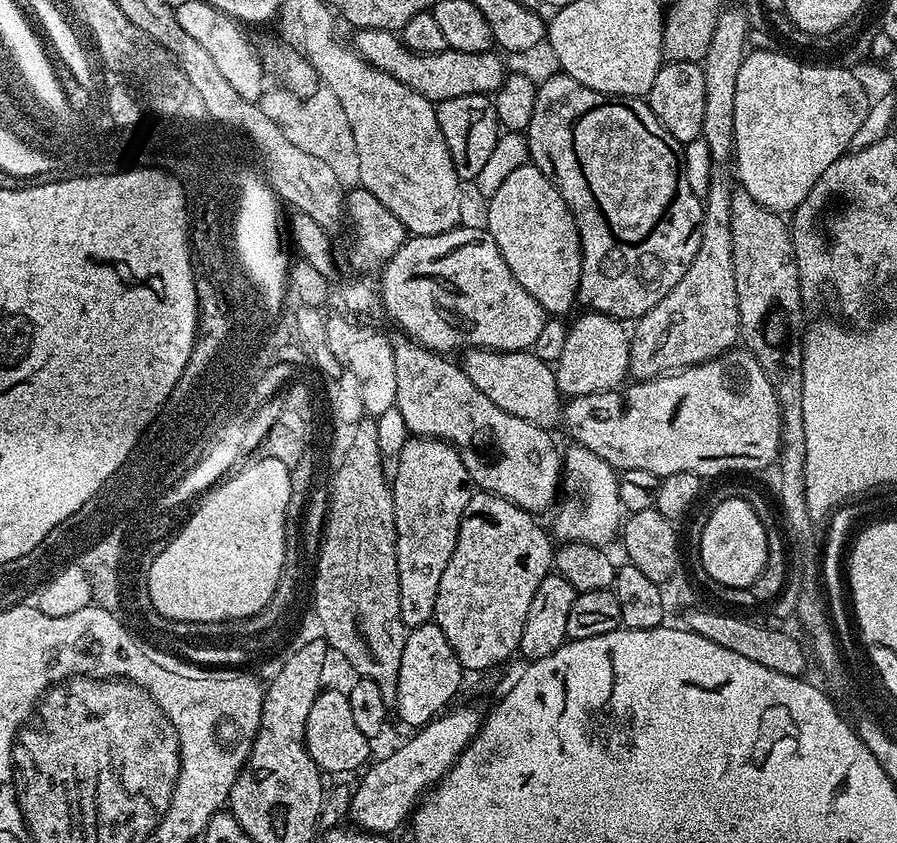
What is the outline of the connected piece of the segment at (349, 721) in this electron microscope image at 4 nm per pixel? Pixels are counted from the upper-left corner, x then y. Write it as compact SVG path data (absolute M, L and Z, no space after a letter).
M331 686L321 690L318 698L314 698L314 706L310 706L310 718L306 718L304 731L304 746L321 773L356 771L359 773L369 763L368 744L369 737L364 736L354 722L347 691L339 692Z

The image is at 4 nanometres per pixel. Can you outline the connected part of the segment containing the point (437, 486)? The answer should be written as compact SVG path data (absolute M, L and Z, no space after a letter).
M409 435L394 464L396 473L391 473L390 483L396 523L398 614L405 629L411 630L429 623L436 615L438 582L442 582L446 562L454 554L460 523L473 493L459 452L445 440Z

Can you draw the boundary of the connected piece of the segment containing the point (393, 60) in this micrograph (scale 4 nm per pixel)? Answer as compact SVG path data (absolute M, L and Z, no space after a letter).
M357 28L354 48L360 57L374 65L377 70L393 75L398 82L412 87L430 101L439 102L446 98L462 98L466 94L492 94L500 87L506 75L506 67L495 56L495 51L459 52L445 48L442 52L415 52L404 45L395 32L377 28Z

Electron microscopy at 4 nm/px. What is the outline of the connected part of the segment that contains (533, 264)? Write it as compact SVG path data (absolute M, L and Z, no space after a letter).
M529 162L518 166L518 170L506 174L502 186L487 201L488 224L486 230L494 238L502 258L506 258L506 266L522 282L524 289L540 302L545 313L556 318L567 317L572 307L577 307L580 291L580 235L568 204L562 198L552 182L552 177L542 174L536 165Z

